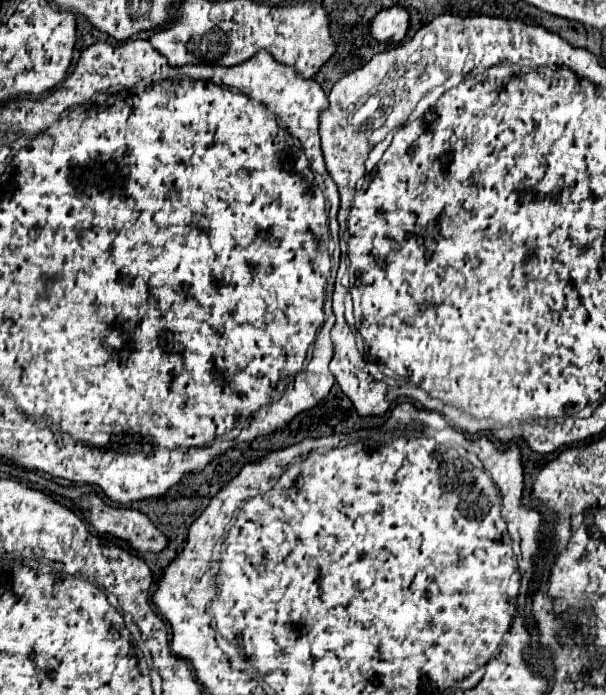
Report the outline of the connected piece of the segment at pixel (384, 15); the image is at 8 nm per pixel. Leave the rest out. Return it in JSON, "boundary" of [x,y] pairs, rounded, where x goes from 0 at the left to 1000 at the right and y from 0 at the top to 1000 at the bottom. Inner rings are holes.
{"boundary":[[[663,10],[627,16],[611,36],[611,47],[627,62],[660,62],[677,42],[677,22]]]}

